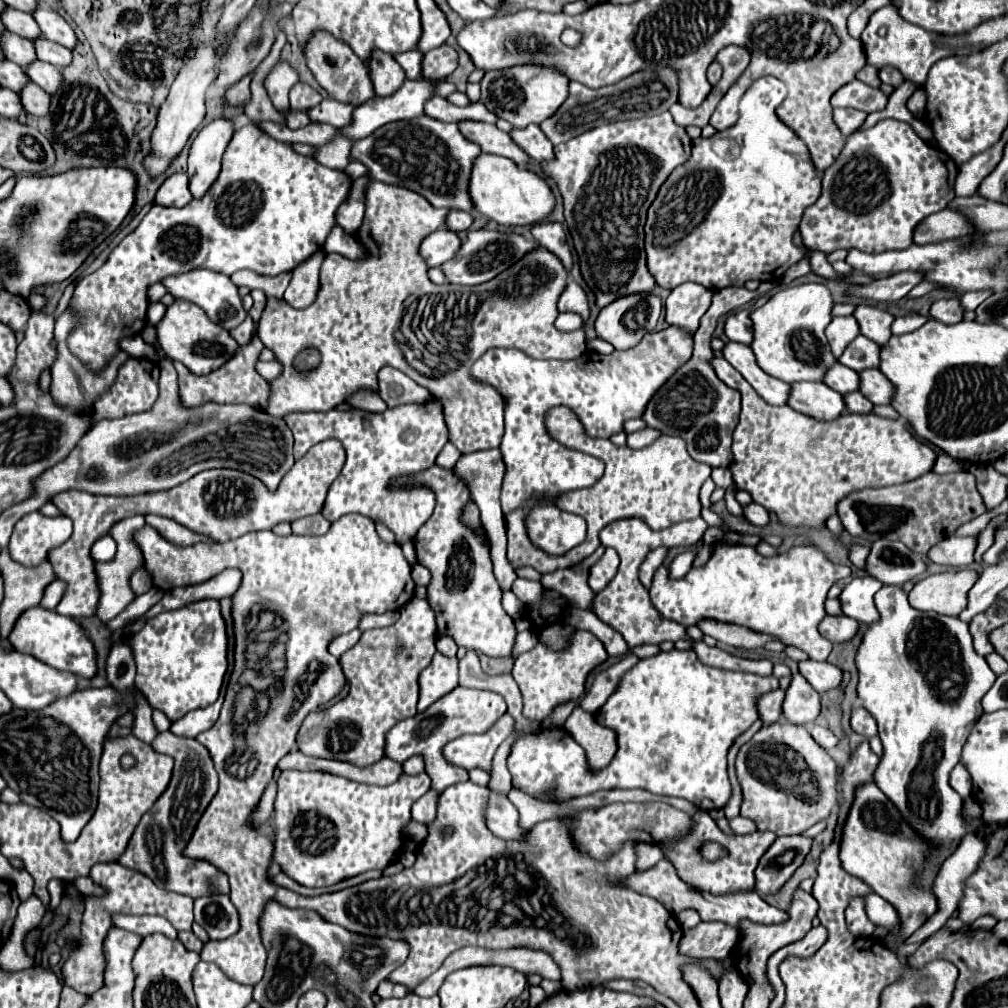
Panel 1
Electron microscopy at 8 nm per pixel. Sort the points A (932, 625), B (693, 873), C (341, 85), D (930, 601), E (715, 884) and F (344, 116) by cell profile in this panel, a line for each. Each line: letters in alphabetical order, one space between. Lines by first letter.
A
B E
C
D
F

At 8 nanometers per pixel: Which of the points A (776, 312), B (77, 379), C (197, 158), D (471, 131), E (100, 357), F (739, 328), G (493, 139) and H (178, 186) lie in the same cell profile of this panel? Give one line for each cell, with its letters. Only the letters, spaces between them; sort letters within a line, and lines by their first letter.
A
B
C
D G
E
F
H

